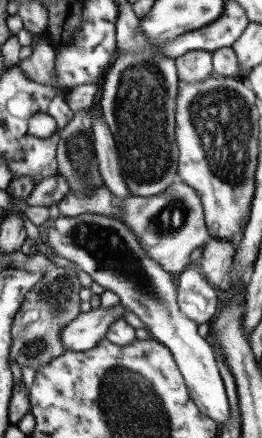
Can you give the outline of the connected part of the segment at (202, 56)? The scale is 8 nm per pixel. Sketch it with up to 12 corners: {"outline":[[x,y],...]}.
{"outline":[[203,50],[174,59],[178,82],[203,82],[215,75]]}

